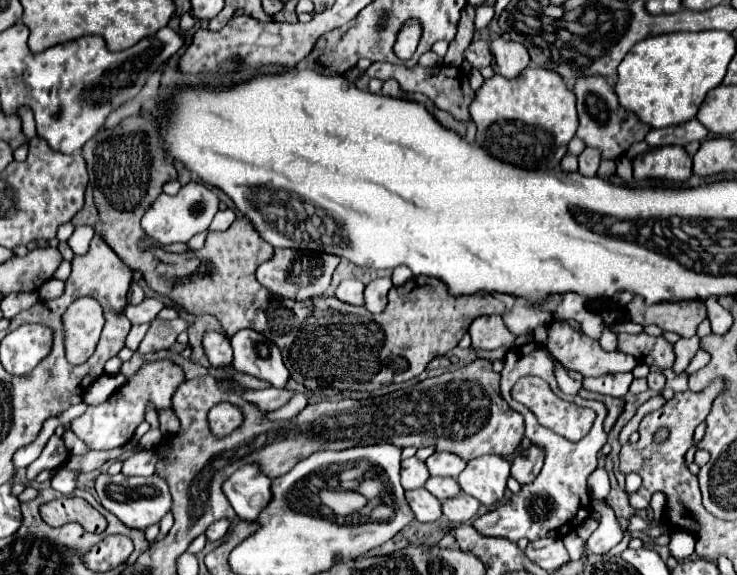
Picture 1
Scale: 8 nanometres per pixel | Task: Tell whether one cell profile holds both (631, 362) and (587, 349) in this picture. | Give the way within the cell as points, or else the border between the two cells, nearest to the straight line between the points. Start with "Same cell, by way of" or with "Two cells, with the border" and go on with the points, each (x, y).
Same cell, by way of (627, 364)

